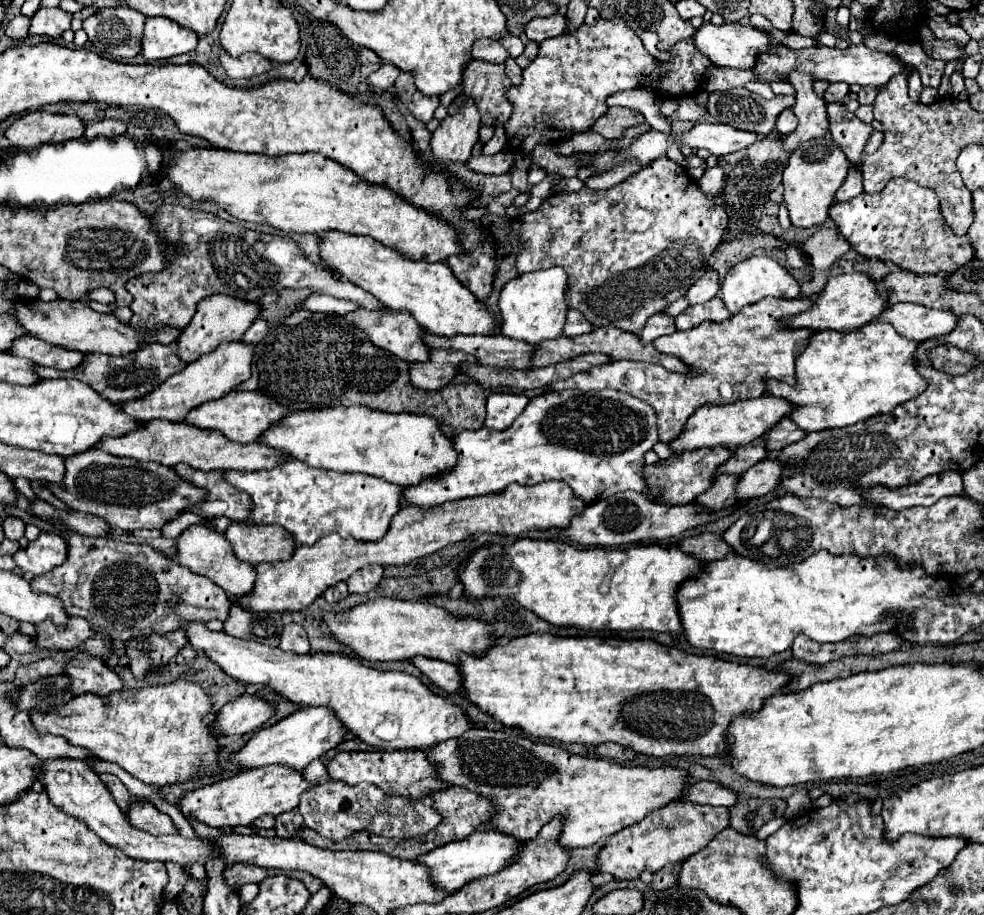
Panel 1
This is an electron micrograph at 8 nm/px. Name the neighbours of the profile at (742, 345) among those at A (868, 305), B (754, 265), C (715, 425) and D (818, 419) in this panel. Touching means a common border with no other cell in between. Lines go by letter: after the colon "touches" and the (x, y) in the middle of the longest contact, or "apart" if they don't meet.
A: touches (794, 314)
B: touches (767, 297)
C: touches (714, 404)
D: touches (794, 370)

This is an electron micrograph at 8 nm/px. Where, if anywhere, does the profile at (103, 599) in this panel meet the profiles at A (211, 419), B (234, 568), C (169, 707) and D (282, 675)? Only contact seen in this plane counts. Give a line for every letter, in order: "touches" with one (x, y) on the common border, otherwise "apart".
A: apart
B: touches (205, 576)
C: apart
D: touches (191, 621)

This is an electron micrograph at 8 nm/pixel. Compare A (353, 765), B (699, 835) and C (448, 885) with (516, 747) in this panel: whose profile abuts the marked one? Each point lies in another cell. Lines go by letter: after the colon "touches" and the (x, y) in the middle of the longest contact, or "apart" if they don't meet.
A: touches (434, 769)
B: touches (640, 820)
C: touches (508, 835)

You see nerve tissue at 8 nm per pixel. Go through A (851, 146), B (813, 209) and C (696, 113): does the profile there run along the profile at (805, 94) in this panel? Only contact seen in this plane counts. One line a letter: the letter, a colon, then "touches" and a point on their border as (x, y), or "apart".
A: touches (827, 118)
B: touches (807, 141)
C: apart

